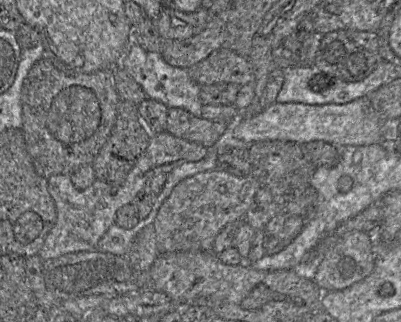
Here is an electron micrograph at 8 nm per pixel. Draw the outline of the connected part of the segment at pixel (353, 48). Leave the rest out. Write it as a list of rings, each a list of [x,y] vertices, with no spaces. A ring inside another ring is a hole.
[[[341,28],[323,34],[313,65],[318,73],[326,73],[330,81],[357,82],[366,78],[381,61],[378,52],[364,48]]]

